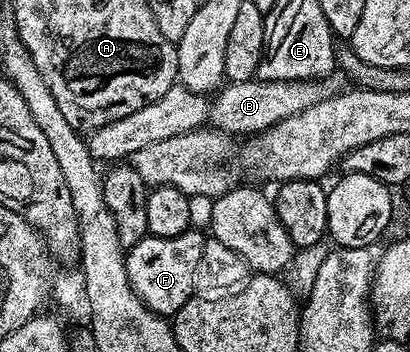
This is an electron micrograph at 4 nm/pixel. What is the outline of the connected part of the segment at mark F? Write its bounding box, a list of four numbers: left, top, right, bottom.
[126,229,205,317]

